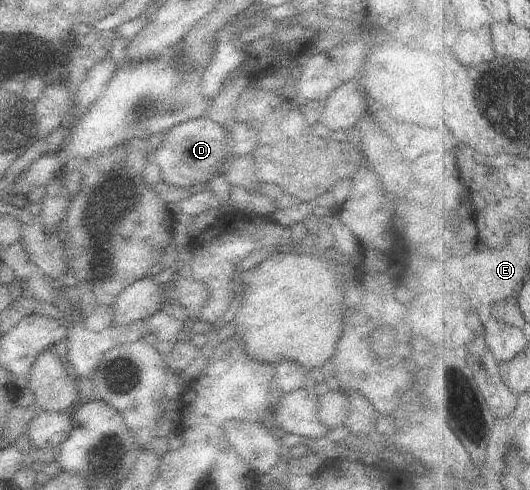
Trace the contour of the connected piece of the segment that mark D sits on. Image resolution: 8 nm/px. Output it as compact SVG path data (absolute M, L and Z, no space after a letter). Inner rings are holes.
M196 117L170 129L160 136L160 142L152 153L152 159L158 164L161 181L181 188L191 188L210 181L220 164L227 159L224 154L224 126L208 120L208 117Z

